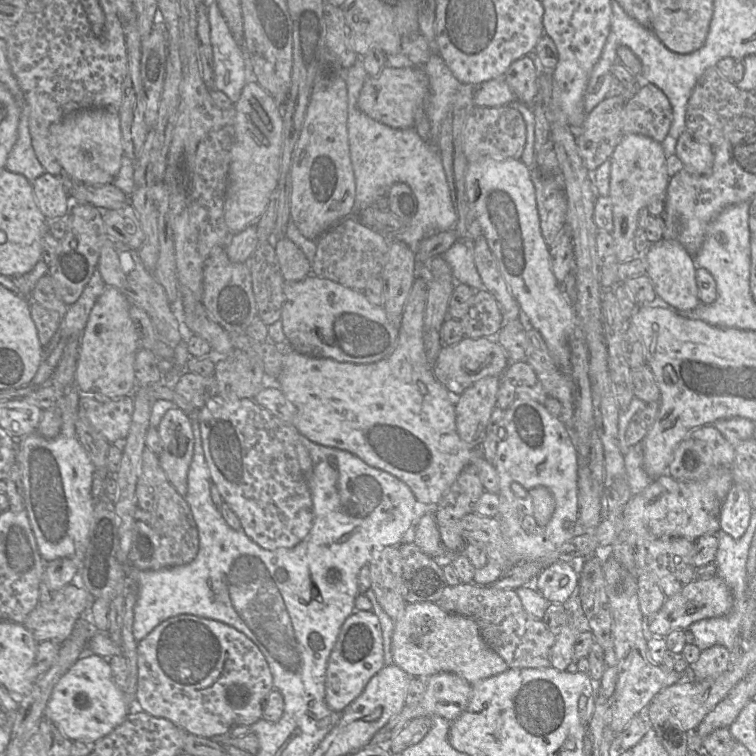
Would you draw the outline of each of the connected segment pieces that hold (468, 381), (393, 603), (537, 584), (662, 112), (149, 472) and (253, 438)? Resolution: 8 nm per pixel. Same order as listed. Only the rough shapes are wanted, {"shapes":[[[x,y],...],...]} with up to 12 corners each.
{"shapes":[[[487,337],[444,345],[437,380],[456,396],[511,363]],[[398,546],[373,551],[371,588],[393,621],[407,605]],[[555,562],[533,586],[550,603],[577,592],[582,564]],[[643,82],[623,110],[622,134],[662,143],[673,122],[664,92]],[[142,454],[129,563],[191,563],[191,509],[158,456]],[[253,399],[199,409],[245,534],[292,548],[314,512],[296,428]]]}

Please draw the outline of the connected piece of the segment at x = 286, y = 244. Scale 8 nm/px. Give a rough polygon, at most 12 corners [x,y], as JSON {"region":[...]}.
{"region":[[289,238],[274,249],[285,281],[301,281],[311,263]]}

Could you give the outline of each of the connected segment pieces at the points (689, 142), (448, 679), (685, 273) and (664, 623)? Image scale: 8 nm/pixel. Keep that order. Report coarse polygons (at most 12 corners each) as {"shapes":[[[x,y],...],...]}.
{"shapes":[[[687,130],[668,158],[670,178],[682,167],[696,175],[711,174],[712,146]],[[451,672],[429,676],[422,699],[371,739],[385,746],[413,719],[450,722],[465,710],[472,684]],[[662,239],[644,257],[659,300],[678,312],[701,304],[694,257]],[[721,577],[693,580],[646,619],[666,637],[698,620],[727,615],[732,592]]]}

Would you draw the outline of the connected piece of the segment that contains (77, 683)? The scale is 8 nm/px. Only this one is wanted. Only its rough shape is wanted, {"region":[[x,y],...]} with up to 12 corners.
{"region":[[86,648],[44,716],[97,741],[129,715],[110,664]]}

